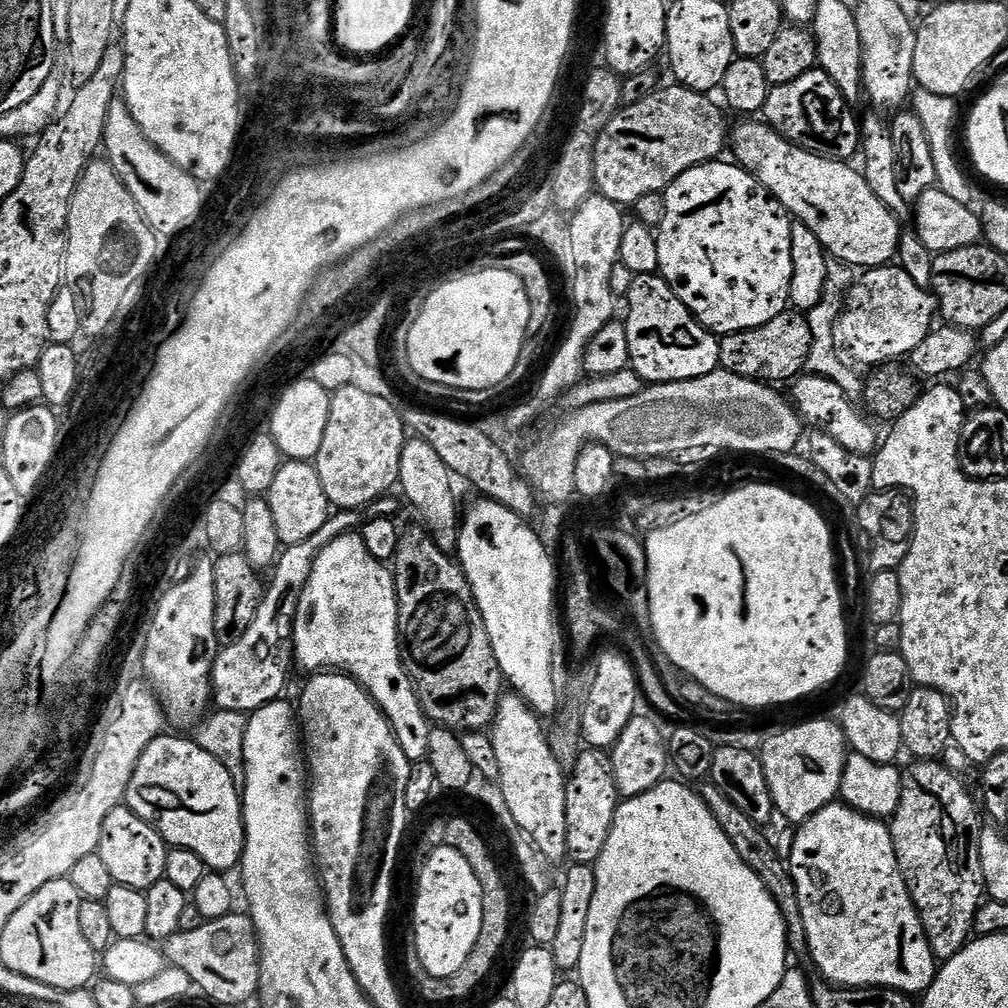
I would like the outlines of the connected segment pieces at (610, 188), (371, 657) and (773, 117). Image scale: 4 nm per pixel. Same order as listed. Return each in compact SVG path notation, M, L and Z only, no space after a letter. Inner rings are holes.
M657 87L656 91L642 98L642 102L621 107L610 126L602 130L602 138L598 138L594 154L594 174L599 195L610 198L621 206L635 206L638 198L655 192L663 193L674 182L674 178L694 166L717 159L723 148L725 151L730 136L729 125L724 125L725 109L719 103L716 105L711 95L689 88L671 87Z
M351 531L345 536L334 538L334 542L323 548L312 563L292 627L292 654L295 667L305 668L308 674L339 670L351 676L383 710L384 717L390 722L398 738L398 746L402 746L406 758L415 762L427 757L430 721L422 710L420 700L416 697L416 687L412 685L404 662L400 659L396 578L393 569L385 561L374 558L374 554L366 550L363 535Z
M813 70L802 74L802 78L794 78L794 82L769 87L762 116L774 131L802 150L831 160L848 162L862 148L861 121L858 116L856 120L852 112L855 112L853 105L846 98L842 98L838 86L830 82L828 75Z

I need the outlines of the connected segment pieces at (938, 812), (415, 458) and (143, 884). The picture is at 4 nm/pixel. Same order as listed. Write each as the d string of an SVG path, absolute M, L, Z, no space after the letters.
M916 760L903 769L902 796L896 815L890 820L898 866L920 915L930 950L940 962L954 958L969 943L976 912L986 896L980 861L982 821L977 801L974 796L972 801L963 782L942 765L935 760Z
M417 436L407 441L400 458L399 487L400 489L402 488L407 500L424 520L422 521L423 525L432 537L435 545L447 555L455 553L459 536L460 509L458 510L456 504L452 483L454 483L454 478L451 472L429 443Z
M121 806L110 810L102 826L99 854L103 865L110 870L113 884L130 886L145 893L150 886L154 886L154 882L164 879L169 847L162 834L150 826L150 822L138 818L138 814L134 814L127 806Z

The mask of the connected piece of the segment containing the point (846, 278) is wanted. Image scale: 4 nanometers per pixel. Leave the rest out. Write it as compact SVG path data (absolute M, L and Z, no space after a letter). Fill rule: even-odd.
M833 255L826 256L826 283L823 286L822 298L818 302L818 306L814 306L806 314L807 324L810 326L811 332L811 350L810 357L807 359L805 371L811 376L824 377L833 381L835 385L842 388L853 402L859 401L863 395L863 379L850 368L852 367L841 356L839 348L834 342L834 334L836 333L836 324L840 320L840 316L844 310L844 301L849 290L856 281L856 272L849 264L844 264L840 260L834 258Z

